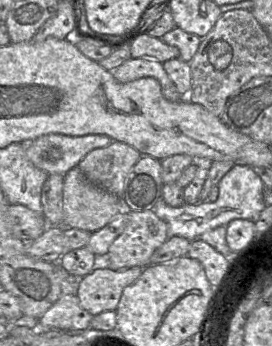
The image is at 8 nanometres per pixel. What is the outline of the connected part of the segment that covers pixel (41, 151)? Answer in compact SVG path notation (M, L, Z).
M48 134L26 143L25 150L28 159L47 174L65 175L76 167L79 162L92 150L109 146L114 140L106 135L67 136Z

